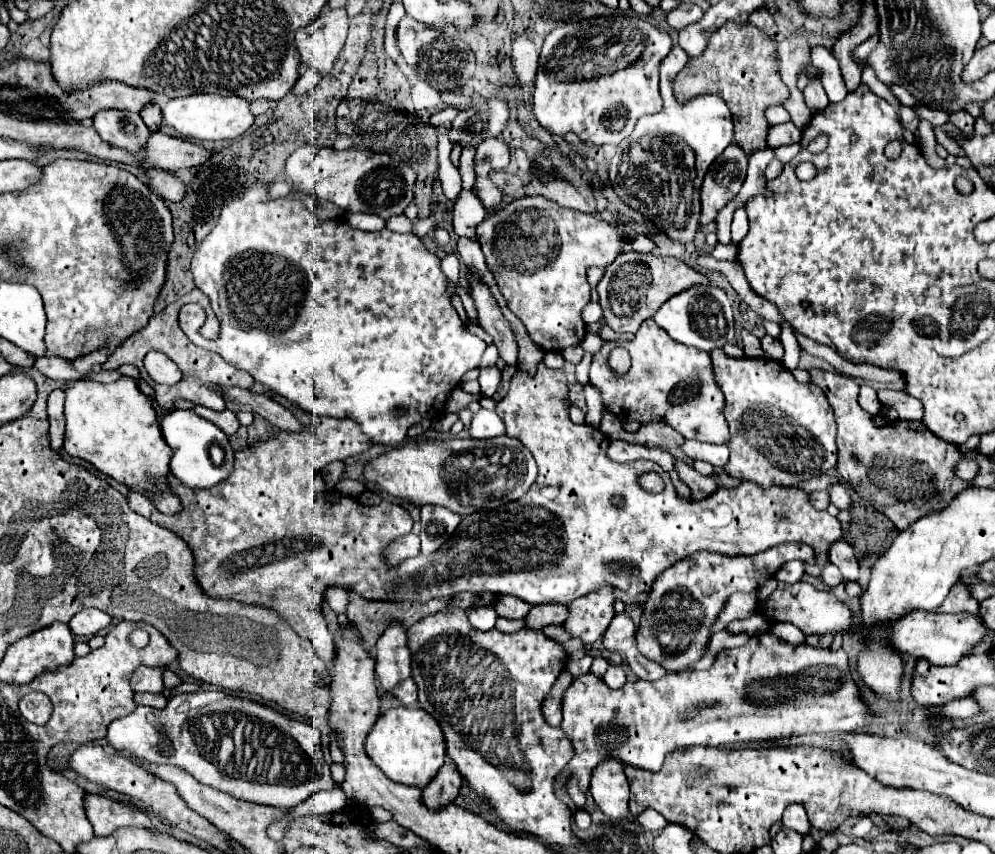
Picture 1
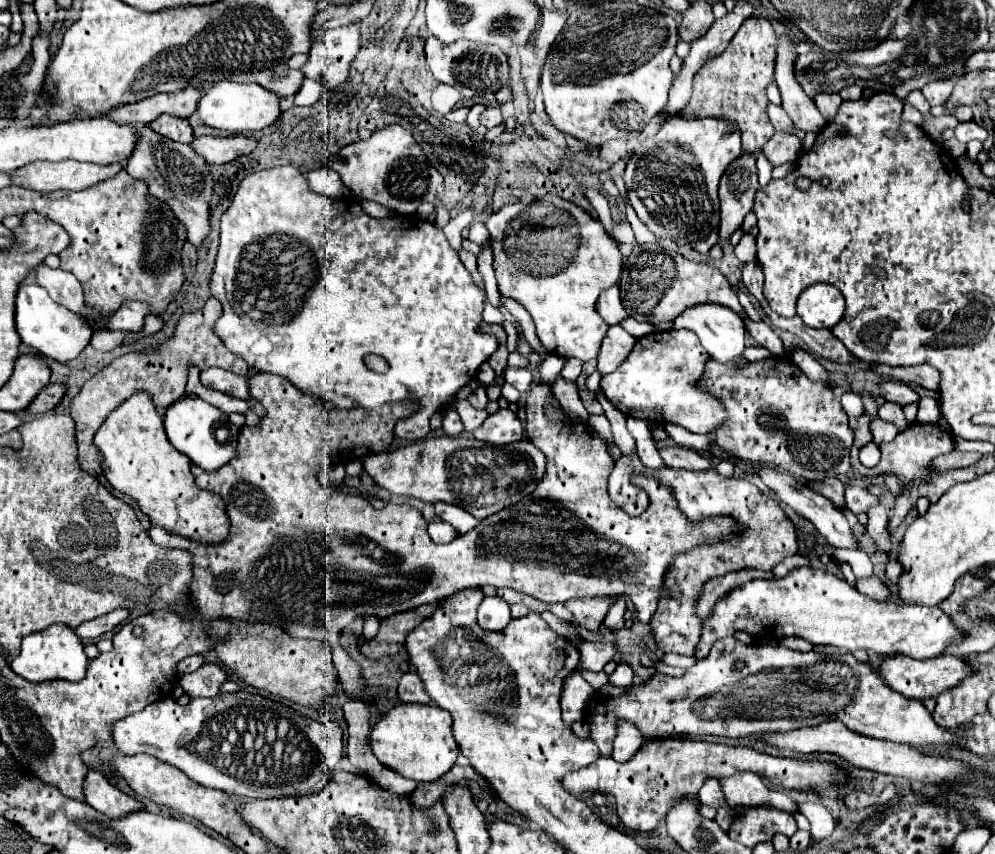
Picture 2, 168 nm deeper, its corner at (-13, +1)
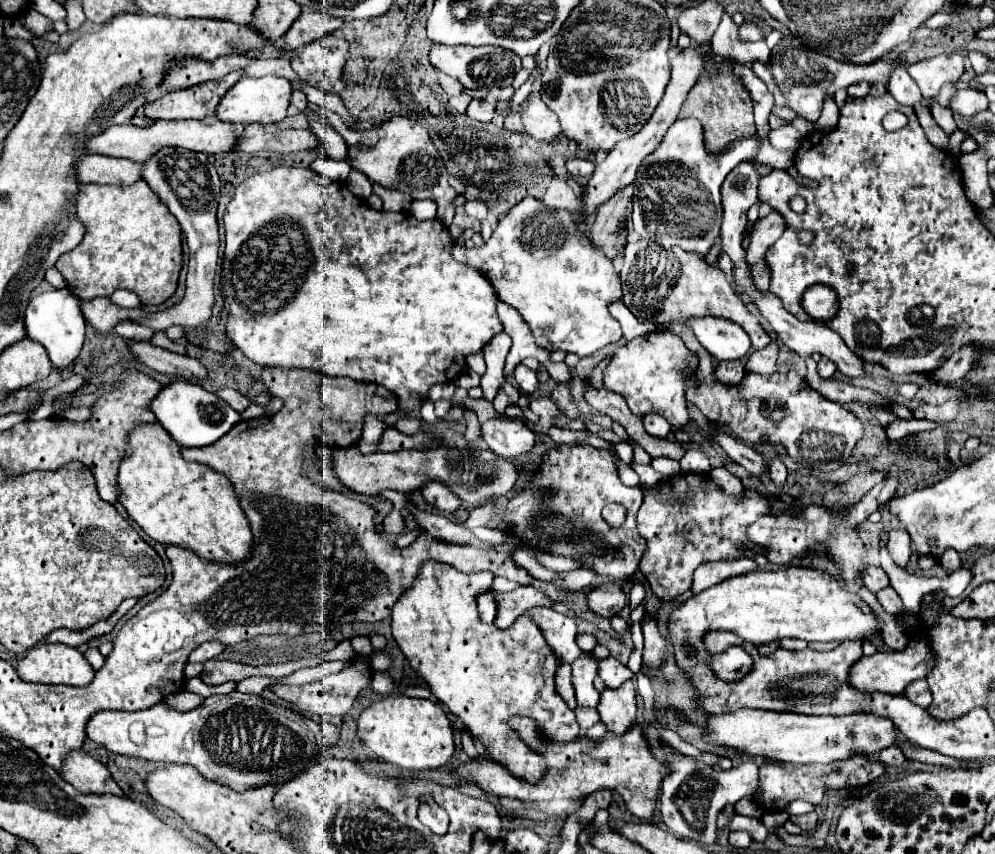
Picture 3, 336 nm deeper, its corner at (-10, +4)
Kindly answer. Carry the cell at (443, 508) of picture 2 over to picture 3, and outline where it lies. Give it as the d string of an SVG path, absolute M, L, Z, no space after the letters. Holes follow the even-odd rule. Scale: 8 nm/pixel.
M430 482L422 488L422 496L430 506L436 506L440 512L454 514L460 508L460 500L440 482Z

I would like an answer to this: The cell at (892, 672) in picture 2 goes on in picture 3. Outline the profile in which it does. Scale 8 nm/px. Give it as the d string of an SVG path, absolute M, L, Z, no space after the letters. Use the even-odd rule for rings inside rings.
M910 638L904 650L894 652L876 652L872 656L862 656L852 668L850 668L850 686L862 690L862 692L884 692L884 694L904 694L904 690L916 682L926 680L928 672L932 672L932 664L936 662L936 654L922 638Z

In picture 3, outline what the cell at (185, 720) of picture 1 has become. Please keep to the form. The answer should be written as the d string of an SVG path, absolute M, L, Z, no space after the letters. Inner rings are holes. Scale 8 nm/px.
M214 694L190 712L178 712L166 702L158 702L138 712L98 712L86 726L88 738L106 746L114 754L138 756L152 762L190 764L206 780L220 782L232 790L254 786L282 786L300 772L316 764L320 750L338 744L338 728L334 724L316 724L292 714L292 710L272 704L256 694ZM284 710L284 714L282 714ZM258 726L272 726L258 732ZM284 734L290 742L284 744ZM274 750L274 756L272 756ZM276 750L280 756L276 758Z

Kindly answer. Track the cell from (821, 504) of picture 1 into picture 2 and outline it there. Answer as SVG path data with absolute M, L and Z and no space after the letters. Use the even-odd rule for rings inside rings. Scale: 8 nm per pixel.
M851 485L845 489L845 505L847 509L851 509L853 513L863 513L871 507L875 507L879 503L879 497L871 495L865 487L859 485Z

